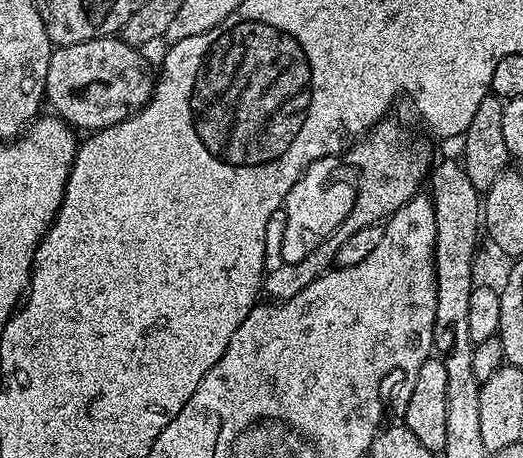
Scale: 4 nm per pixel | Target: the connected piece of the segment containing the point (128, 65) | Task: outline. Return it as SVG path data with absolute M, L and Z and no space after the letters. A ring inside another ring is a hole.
M120 36L96 37L83 43L63 45L54 48L51 63L47 67L45 84L45 101L54 114L73 126L74 130L96 131L106 129L115 123L123 123L132 113L140 113L141 108L149 101L155 84L154 74L149 74L145 61L141 58L140 48L128 45Z

